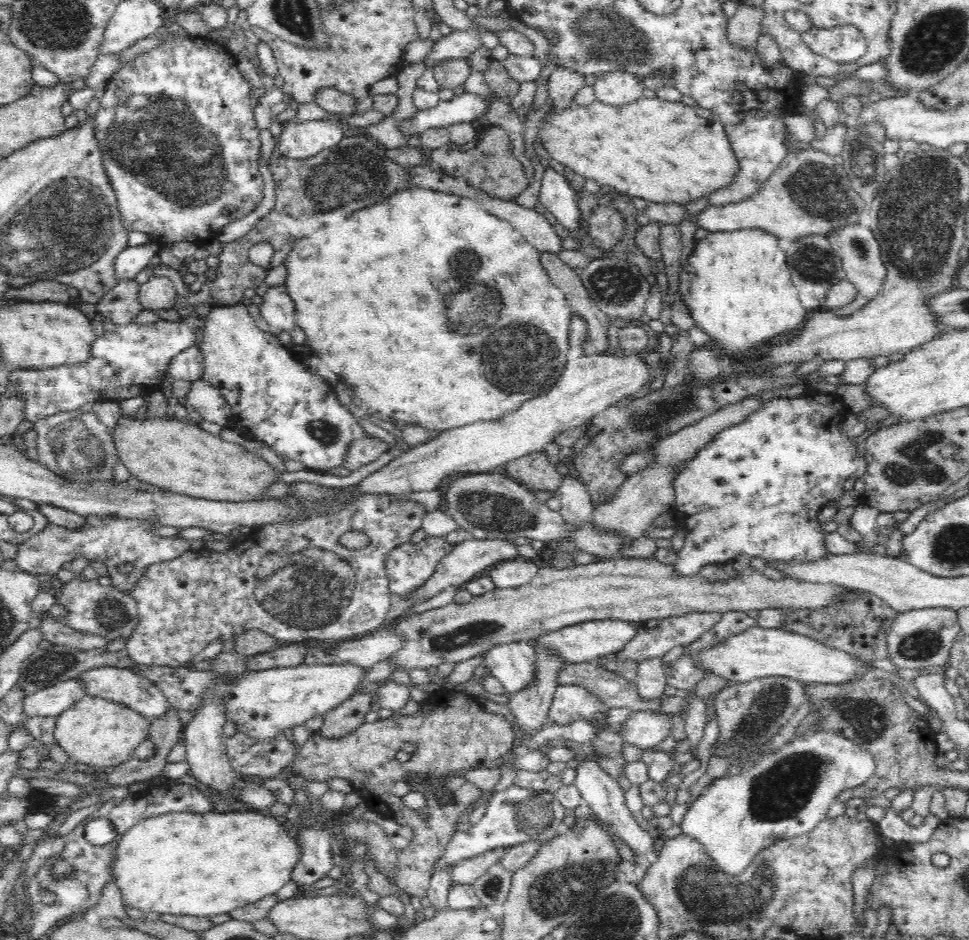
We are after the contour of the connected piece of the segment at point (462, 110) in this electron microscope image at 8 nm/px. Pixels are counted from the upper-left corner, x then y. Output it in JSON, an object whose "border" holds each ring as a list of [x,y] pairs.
{"border":[[[464,91],[460,95],[454,95],[448,101],[440,102],[432,110],[418,109],[414,116],[402,120],[398,128],[400,128],[404,138],[408,139],[414,134],[421,134],[426,129],[447,127],[459,122],[473,122],[484,116],[490,108],[490,104],[492,102],[482,96]]]}

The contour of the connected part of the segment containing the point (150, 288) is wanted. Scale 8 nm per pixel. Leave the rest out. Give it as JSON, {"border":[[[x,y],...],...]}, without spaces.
{"border":[[[154,275],[140,288],[140,299],[144,309],[156,313],[173,308],[176,298],[176,288],[166,276]]]}

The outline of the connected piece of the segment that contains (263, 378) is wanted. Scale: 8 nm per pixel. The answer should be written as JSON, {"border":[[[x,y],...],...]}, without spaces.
{"border":[[[247,302],[227,307],[213,307],[202,328],[200,350],[204,353],[204,376],[216,388],[231,408],[229,423],[247,440],[266,443],[281,458],[292,458],[305,467],[330,472],[341,466],[345,450],[352,441],[360,437],[374,437],[368,434],[353,416],[340,404],[334,391],[334,383],[328,383],[321,376],[312,374],[306,360],[299,358],[291,349],[282,345],[276,335],[262,332],[254,318],[248,314]]]}

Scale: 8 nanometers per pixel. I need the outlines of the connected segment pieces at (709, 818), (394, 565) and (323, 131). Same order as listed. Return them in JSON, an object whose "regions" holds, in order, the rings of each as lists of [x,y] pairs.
{"regions":[[[[827,730],[804,732],[800,738],[792,738],[774,753],[760,756],[756,762],[744,766],[740,772],[729,771],[712,780],[703,789],[701,796],[690,804],[688,813],[681,822],[681,828],[684,834],[692,835],[706,845],[720,870],[727,874],[740,874],[748,868],[753,856],[756,856],[760,849],[776,839],[812,832],[820,822],[828,819],[828,810],[832,808],[833,802],[838,801],[838,797],[868,783],[868,780],[875,776],[876,770],[875,757],[871,752],[856,745],[844,736],[844,733]]],[[[426,537],[419,544],[400,544],[388,556],[390,592],[407,595],[424,584],[436,570],[436,565],[452,552],[454,544],[442,537]]],[[[315,119],[296,124],[286,121],[275,150],[285,158],[306,160],[336,146],[344,137],[336,120]]]]}

